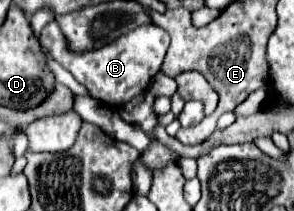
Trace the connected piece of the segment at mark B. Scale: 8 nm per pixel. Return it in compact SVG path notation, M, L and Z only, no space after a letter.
M54 20L43 27L39 39L41 39L43 49L49 51L49 55L59 65L63 65L79 83L83 83L91 91L91 97L95 97L97 101L103 101L111 107L119 107L119 105L131 101L135 95L143 93L149 87L153 75L161 69L163 57L169 49L169 33L157 25L137 27L137 29L129 31L127 35L121 35L109 45L105 45L101 49L85 51L85 53L69 51L67 39Z

